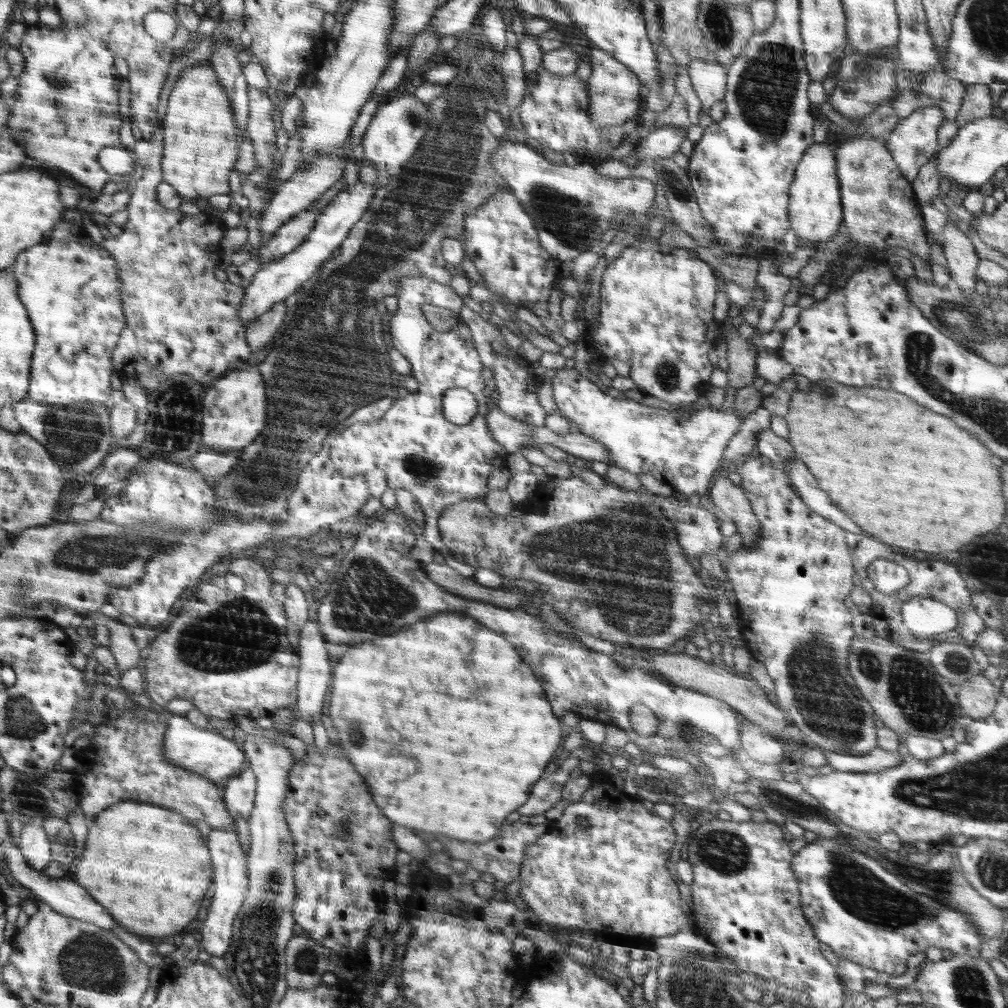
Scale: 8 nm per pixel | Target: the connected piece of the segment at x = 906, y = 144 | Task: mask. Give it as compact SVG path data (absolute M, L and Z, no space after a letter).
M933 104L932 106L915 110L909 117L903 118L896 125L896 128L893 128L892 132L885 135L886 148L896 161L902 176L910 182L913 182L922 166L938 151L938 127L944 122L944 119L946 119L944 111Z

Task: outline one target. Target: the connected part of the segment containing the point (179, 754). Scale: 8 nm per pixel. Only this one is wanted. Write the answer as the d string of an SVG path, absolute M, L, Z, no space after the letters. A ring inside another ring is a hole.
M172 715L166 725L163 756L170 765L196 772L214 783L216 780L227 781L228 776L232 777L244 768L244 754L234 742L220 736L220 732L194 726L185 715Z

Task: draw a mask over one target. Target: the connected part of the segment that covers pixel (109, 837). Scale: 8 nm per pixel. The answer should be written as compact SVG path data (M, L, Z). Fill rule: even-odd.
M124 801L91 819L87 838L84 856L75 868L76 882L82 882L124 928L170 936L196 918L212 880L212 866L204 838L184 815Z

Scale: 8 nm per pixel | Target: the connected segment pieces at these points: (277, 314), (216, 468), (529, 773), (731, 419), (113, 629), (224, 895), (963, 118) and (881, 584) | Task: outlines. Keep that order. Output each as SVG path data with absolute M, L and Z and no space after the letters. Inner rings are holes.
M284 302L276 304L266 314L262 314L258 320L250 322L250 326L245 330L245 338L248 340L249 346L253 347L254 353L264 348L264 344L271 340L272 336L278 332L280 324L284 322L284 314L288 308Z
M202 447L192 458L192 468L199 470L204 476L225 476L239 461L241 450L218 452Z
M442 612L436 616L429 616L424 621L417 622L418 626L412 626L408 632L390 634L384 638L376 638L372 642L362 642L360 646L352 646L338 666L334 668L334 680L332 680L332 698L330 698L330 718L332 726L338 732L340 744L350 750L350 762L366 774L366 782L370 782L370 790L374 790L374 798L378 798L378 806L394 818L400 826L412 828L412 830L424 830L432 834L446 834L454 836L460 841L484 843L498 835L502 822L508 814L512 814L518 806L522 806L536 780L542 776L546 764L554 756L556 748L562 742L562 726L558 718L552 714L548 700L544 698L544 690L540 681L534 678L530 666L526 666L521 656L518 656L515 648L507 640L504 640L497 632L492 632L476 622L476 619L458 612Z
M560 368L556 370L556 375L552 379L552 398L556 402L557 409L571 420L575 430L592 437L593 440L604 445L609 452L611 464L618 468L623 468L632 474L651 474L679 490L682 495L690 498L710 496L708 493L708 483L713 481L714 473L721 466L723 454L728 441L740 430L742 419L735 413L735 408L728 409L722 413L712 408L702 408L688 418L676 417L670 410L654 408L632 399L612 398L609 394L602 394L596 384L575 369Z
M92 612L90 618L96 625L107 626L110 631L108 648L116 659L116 668L122 673L134 668L140 660L140 648L136 646L131 627L101 612Z
M232 828L212 830L209 834L210 854L214 854L214 896L208 910L208 918L202 926L202 948L211 956L223 958L232 938L232 922L244 902L248 890L247 858L245 857L238 834Z
M968 85L961 107L954 118L955 123L961 127L979 118L990 116L997 111L996 105L997 102L992 98L988 85Z
M876 558L867 568L868 579L876 591L882 594L895 594L909 584L908 572L901 564L885 558Z

